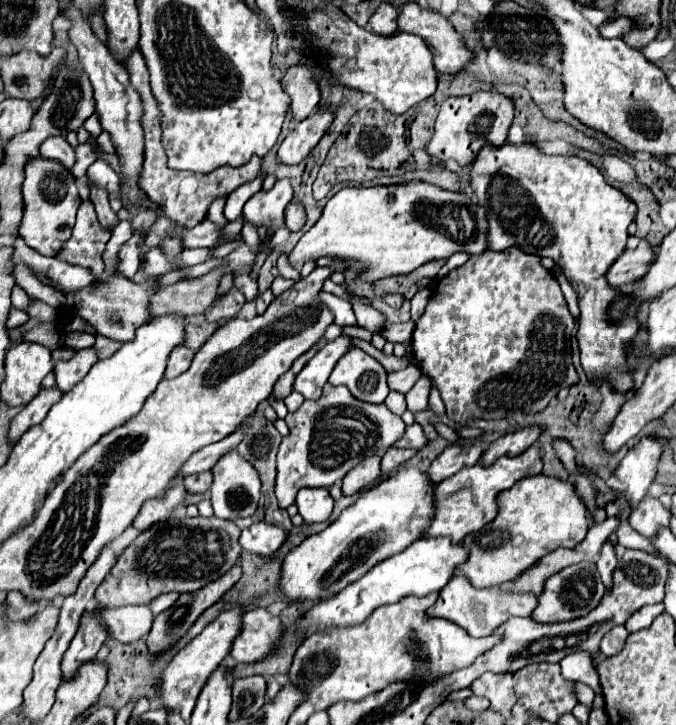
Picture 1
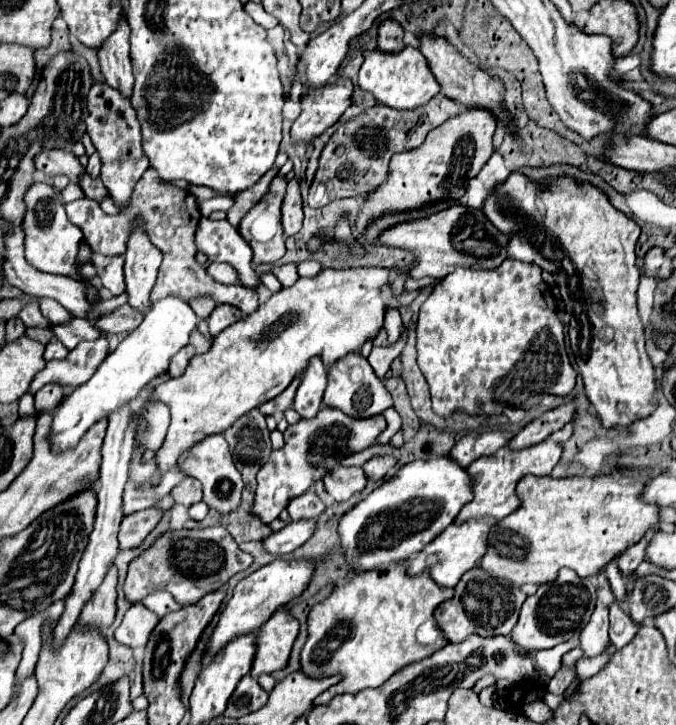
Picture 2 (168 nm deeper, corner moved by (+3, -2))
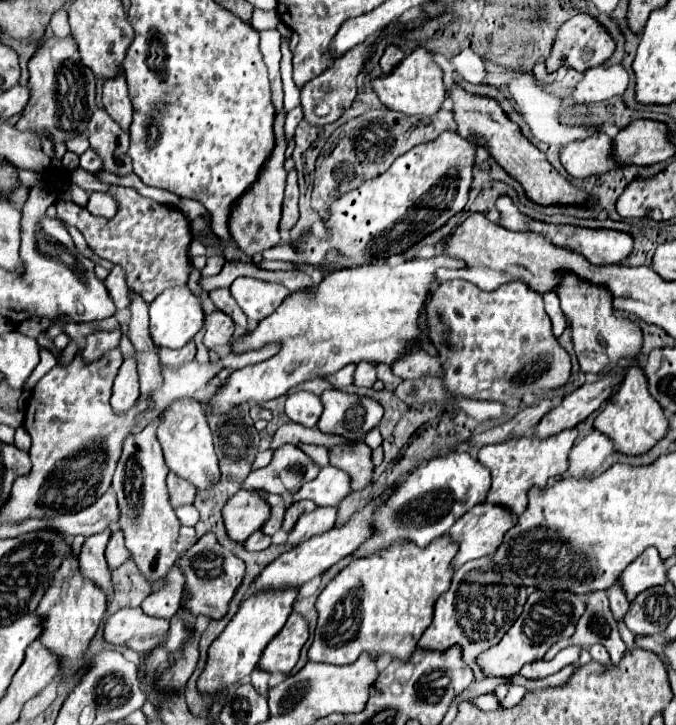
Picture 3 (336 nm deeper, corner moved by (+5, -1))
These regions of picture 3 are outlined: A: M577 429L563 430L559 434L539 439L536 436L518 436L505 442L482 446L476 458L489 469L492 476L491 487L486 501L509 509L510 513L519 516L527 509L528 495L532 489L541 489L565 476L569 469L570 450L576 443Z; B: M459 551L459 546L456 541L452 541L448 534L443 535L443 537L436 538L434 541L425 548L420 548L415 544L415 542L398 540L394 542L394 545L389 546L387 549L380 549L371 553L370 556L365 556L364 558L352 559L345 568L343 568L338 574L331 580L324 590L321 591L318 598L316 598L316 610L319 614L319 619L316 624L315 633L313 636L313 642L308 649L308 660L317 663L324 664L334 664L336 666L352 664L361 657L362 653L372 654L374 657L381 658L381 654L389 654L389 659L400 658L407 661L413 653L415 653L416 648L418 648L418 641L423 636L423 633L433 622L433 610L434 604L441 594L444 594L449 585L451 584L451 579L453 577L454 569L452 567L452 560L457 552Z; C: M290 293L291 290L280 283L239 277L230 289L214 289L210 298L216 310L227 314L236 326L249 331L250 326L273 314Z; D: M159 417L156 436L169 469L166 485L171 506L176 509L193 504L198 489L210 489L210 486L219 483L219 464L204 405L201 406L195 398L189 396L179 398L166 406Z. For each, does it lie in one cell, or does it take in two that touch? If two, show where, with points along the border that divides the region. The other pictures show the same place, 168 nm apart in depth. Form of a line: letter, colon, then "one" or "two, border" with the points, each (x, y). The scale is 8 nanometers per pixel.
A: one
B: one
C: two, border (230, 289), (230, 294), (246, 315), (249, 326)
D: two, border (169, 471), (177, 473), (198, 488)

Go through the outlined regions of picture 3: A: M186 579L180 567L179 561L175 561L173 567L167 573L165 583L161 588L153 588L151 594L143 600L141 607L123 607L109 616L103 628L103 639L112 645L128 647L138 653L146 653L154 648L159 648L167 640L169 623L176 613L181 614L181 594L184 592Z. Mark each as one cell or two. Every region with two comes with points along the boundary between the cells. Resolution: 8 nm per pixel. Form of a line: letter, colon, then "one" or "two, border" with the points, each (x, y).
A: two, border (139, 607), (148, 615), (168, 619)

